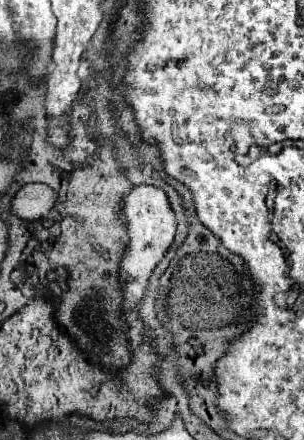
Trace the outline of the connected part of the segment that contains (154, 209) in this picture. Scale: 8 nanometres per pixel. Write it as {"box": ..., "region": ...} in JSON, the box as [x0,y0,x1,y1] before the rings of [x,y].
{"box":[119,186,175,322],"region":[[[133,186],[123,198],[123,216],[127,226],[127,248],[119,262],[119,288],[123,292],[123,320],[133,322],[133,308],[147,292],[147,280],[153,268],[161,262],[175,236],[175,214],[161,188]]]}

